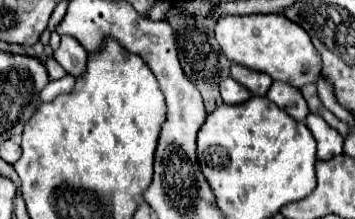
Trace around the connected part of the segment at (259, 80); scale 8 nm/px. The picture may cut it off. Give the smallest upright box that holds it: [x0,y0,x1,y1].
[230,64,272,96]

